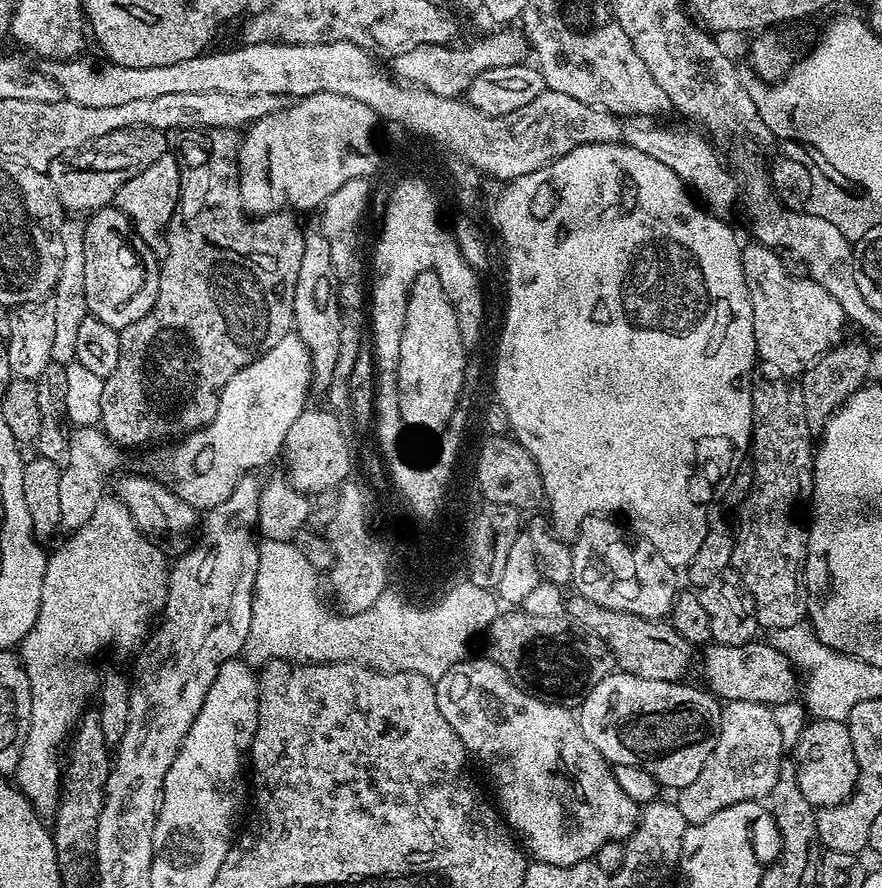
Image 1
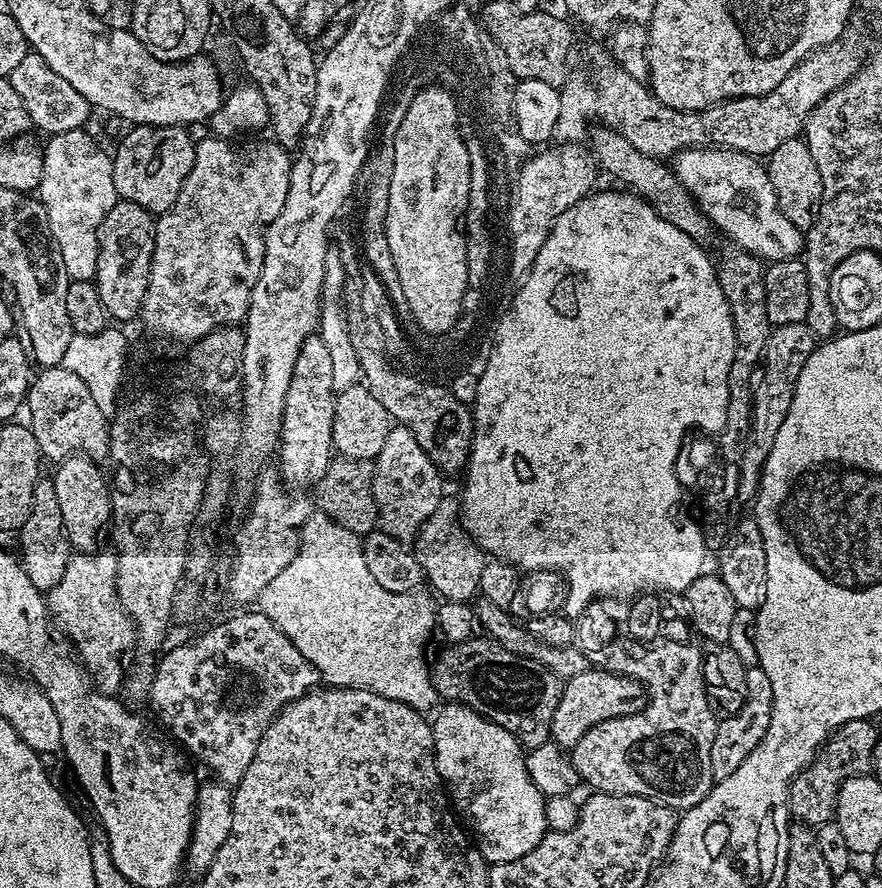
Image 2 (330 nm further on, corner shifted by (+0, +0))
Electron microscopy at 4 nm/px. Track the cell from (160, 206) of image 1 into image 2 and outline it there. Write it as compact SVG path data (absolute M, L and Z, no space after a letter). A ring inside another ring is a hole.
M137 124L120 140L111 153L114 190L121 200L129 200L153 214L170 210L194 166L196 144L184 126L150 126Z

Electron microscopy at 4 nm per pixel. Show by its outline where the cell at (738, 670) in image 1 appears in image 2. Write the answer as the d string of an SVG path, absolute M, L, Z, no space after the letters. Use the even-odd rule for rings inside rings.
M590 666L582 674L574 674L574 678L563 681L563 686L562 698L558 698L558 706L554 706L550 722L551 743L557 744L562 750L570 750L576 745L588 728L610 718L642 712L646 703L645 686L639 681L603 668Z

